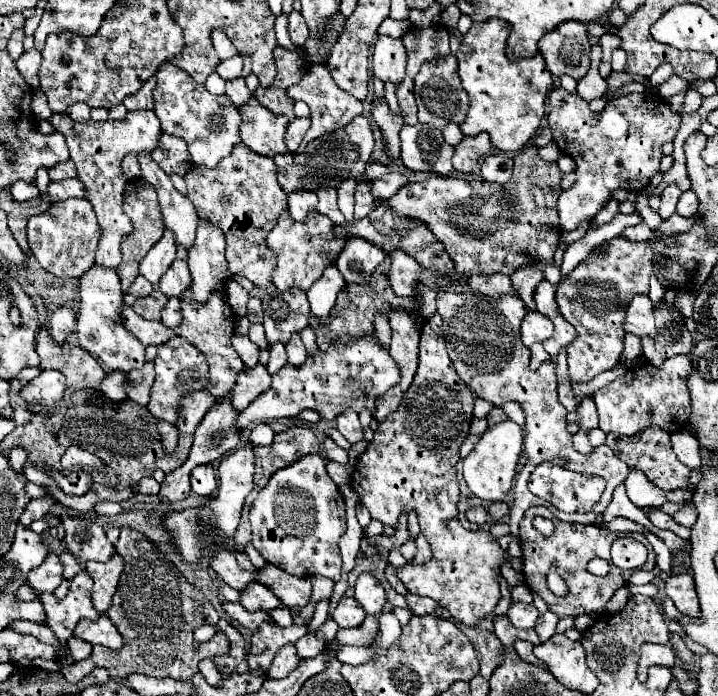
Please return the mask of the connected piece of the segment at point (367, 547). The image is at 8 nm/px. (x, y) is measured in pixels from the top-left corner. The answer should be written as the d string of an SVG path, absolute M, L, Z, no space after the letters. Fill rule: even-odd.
M401 513L399 523L397 523L397 533L393 537L385 537L385 535L363 537L355 567L349 573L349 587L355 585L355 581L361 573L371 573L375 579L383 581L383 585L385 585L387 579L385 579L383 573L385 573L385 567L387 567L389 549L401 547L409 539L411 539L411 535L409 535L409 529L407 529L407 513Z

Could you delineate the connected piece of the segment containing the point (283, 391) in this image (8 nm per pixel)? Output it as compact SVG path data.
M377 337L361 339L341 339L335 341L327 353L315 351L309 355L301 367L285 365L279 373L273 375L273 385L269 391L261 393L245 411L237 415L237 429L243 431L253 423L265 423L267 419L295 417L303 409L315 409L327 421L335 419L345 407L355 409L357 413L367 407L375 409L375 397L383 395L389 387L399 383L399 369L393 363L387 349L377 343Z

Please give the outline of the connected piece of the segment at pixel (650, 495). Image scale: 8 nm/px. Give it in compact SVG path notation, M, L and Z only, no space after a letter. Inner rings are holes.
M637 469L629 471L629 475L625 479L625 487L627 487L629 499L639 507L659 507L665 501L685 501L685 499L693 497L693 493L687 489L665 493L659 487L655 487L649 479L645 479L645 475Z

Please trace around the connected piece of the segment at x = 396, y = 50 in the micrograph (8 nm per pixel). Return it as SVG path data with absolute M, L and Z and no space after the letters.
M379 37L373 47L373 75L383 83L399 85L405 79L407 53L399 39Z

